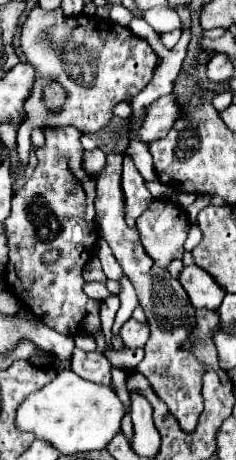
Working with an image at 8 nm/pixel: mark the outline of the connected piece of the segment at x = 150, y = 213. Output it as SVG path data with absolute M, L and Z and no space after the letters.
M154 198L136 220L136 228L144 250L160 268L166 268L174 258L182 258L190 220L186 210L178 204Z

